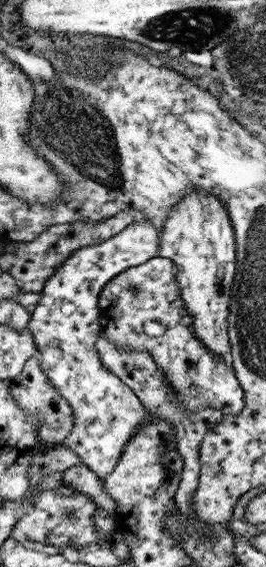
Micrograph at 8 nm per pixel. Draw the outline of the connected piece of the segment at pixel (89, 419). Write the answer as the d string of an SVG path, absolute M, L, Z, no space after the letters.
M143 219L138 221L133 221L133 223L129 224L127 228L123 231L120 231L117 237L106 239L103 243L98 243L94 246L87 246L74 251L74 254L71 257L68 257L62 264L61 267L58 267L57 272L49 278L47 282L45 282L45 286L41 291L41 299L39 299L37 307L35 307L35 312L33 316L30 317L28 328L32 331L33 340L35 340L35 344L37 344L38 354L40 355L40 364L42 372L48 377L48 382L62 395L62 398L71 405L73 408L73 420L74 424L72 430L69 431L69 435L61 442L57 443L66 445L69 449L72 449L77 455L81 458L82 465L92 469L97 477L103 482L103 488L105 488L104 481L106 477L114 471L114 467L118 464L120 460L122 451L124 450L125 444L132 438L132 435L140 430L140 427L143 424L146 424L148 421L151 421L155 415L151 415L147 409L145 409L145 405L143 405L139 398L133 393L133 390L125 385L116 375L113 375L102 363L100 357L95 351L95 341L97 341L97 336L99 336L101 332L100 319L101 319L101 309L99 308L99 295L101 295L101 291L105 285L109 283L109 281L113 280L113 277L117 277L119 273L125 272L125 269L128 267L135 267L149 261L151 258L158 256L158 243L160 242L160 237L158 235L158 231L155 229L155 226L151 223L149 219Z

